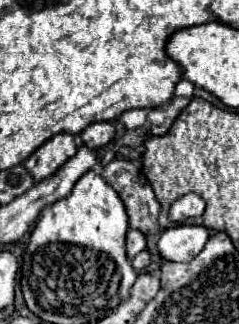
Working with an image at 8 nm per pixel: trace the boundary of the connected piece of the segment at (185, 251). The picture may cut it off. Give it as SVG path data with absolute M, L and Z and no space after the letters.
M178 226L168 228L160 236L158 252L170 262L190 262L198 256L208 242L210 232L206 226Z

